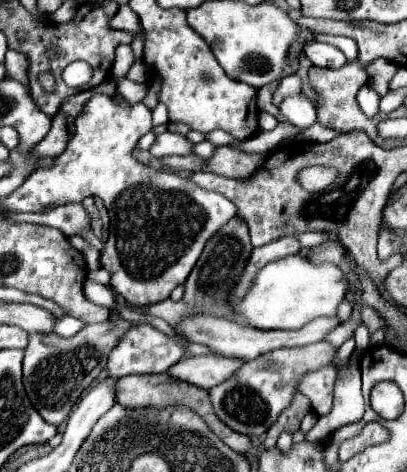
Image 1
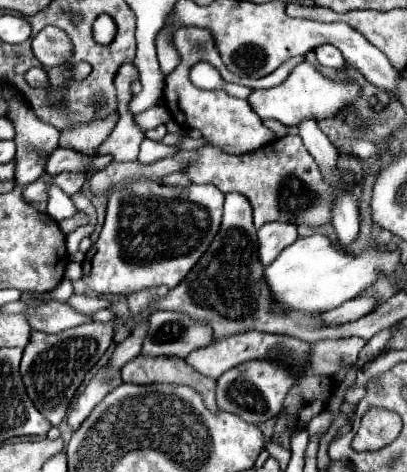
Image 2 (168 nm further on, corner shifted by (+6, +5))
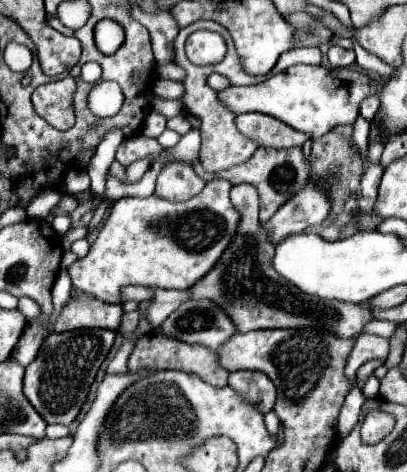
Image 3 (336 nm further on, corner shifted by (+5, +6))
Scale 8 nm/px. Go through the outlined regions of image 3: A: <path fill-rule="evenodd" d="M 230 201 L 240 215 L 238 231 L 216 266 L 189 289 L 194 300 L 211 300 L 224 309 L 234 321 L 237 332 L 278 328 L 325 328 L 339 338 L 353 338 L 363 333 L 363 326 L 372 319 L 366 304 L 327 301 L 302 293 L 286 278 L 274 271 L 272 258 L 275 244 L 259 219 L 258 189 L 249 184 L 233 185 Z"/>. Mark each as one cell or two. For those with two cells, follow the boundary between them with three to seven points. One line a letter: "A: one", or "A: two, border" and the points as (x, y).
A: one

